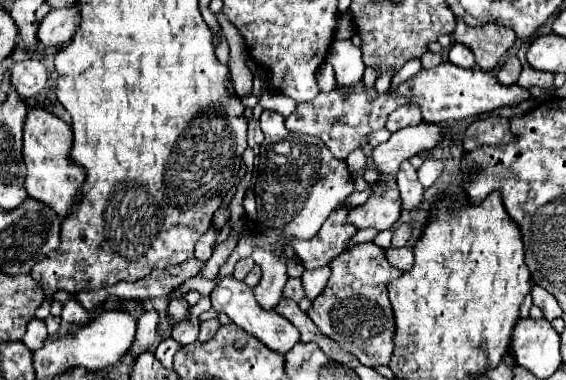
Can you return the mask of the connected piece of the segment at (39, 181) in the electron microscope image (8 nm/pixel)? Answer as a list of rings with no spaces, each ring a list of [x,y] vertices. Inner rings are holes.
[[[31,108],[25,120],[25,134],[23,134],[23,160],[27,166],[27,178],[25,178],[25,188],[29,198],[43,202],[45,206],[49,206],[51,210],[57,212],[57,216],[65,218],[69,214],[69,210],[75,206],[77,200],[81,200],[81,186],[85,182],[85,168],[77,162],[71,160],[71,146],[73,146],[73,130],[69,124],[65,124],[63,120],[59,120],[57,116],[53,116],[51,112],[43,110],[43,108]]]

